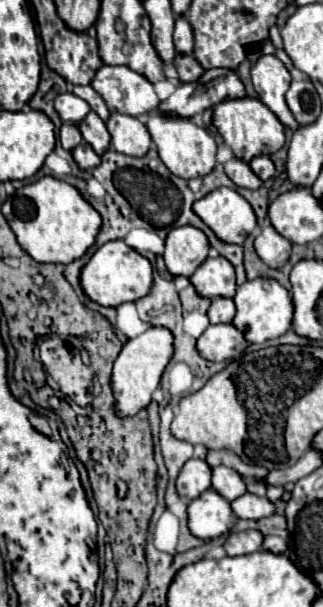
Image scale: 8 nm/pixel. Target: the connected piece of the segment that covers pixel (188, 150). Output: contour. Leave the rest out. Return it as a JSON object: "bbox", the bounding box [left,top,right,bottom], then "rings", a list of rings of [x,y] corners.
{"bbox":[146,111,216,179],"rings":[[[152,111],[148,113],[146,127],[152,135],[152,141],[158,147],[158,155],[162,163],[182,179],[194,179],[208,175],[216,165],[216,139],[208,133],[206,127],[196,125],[190,117],[180,117],[172,113]]]}

